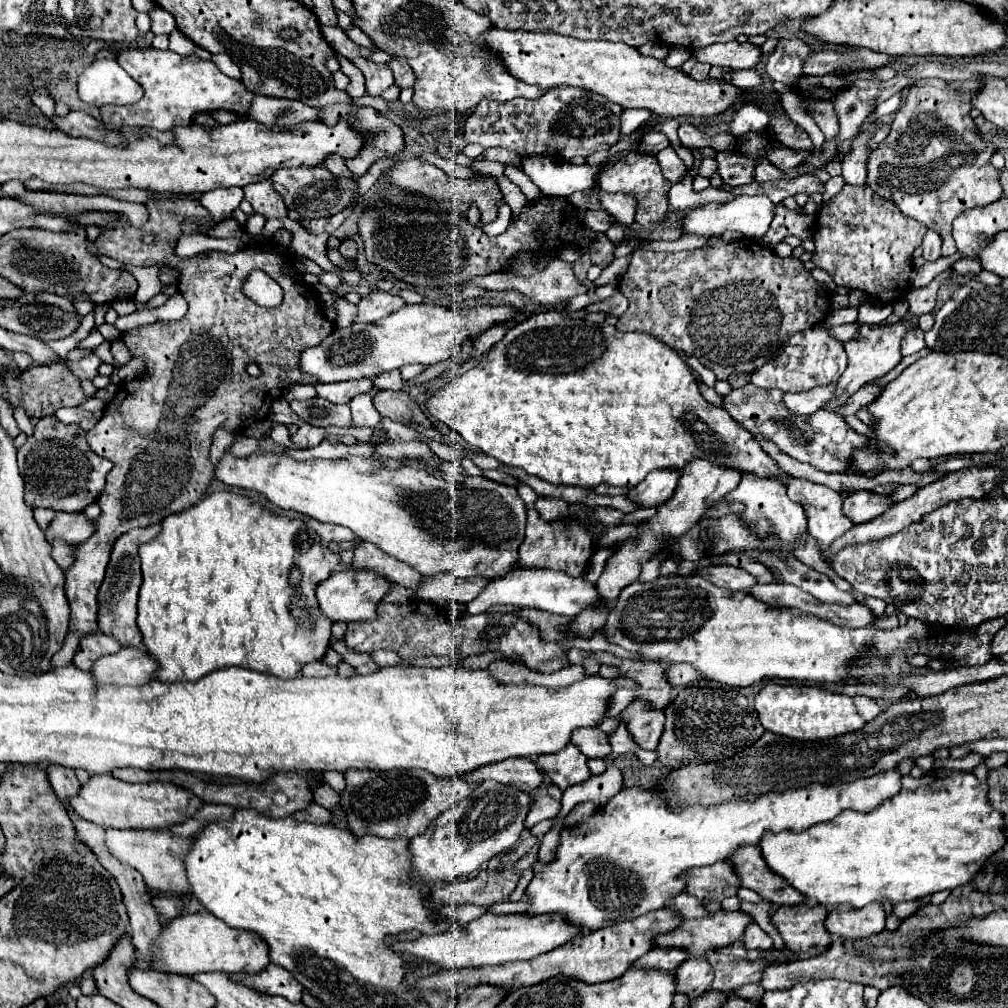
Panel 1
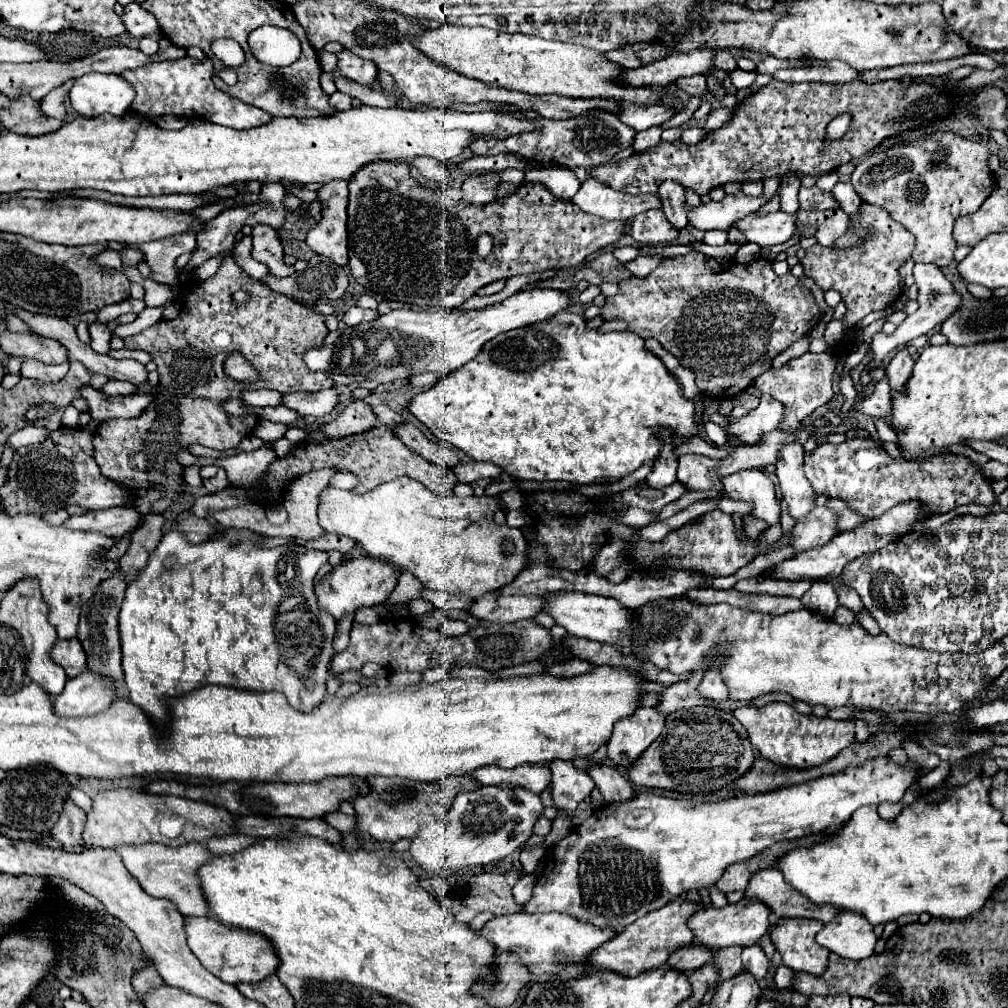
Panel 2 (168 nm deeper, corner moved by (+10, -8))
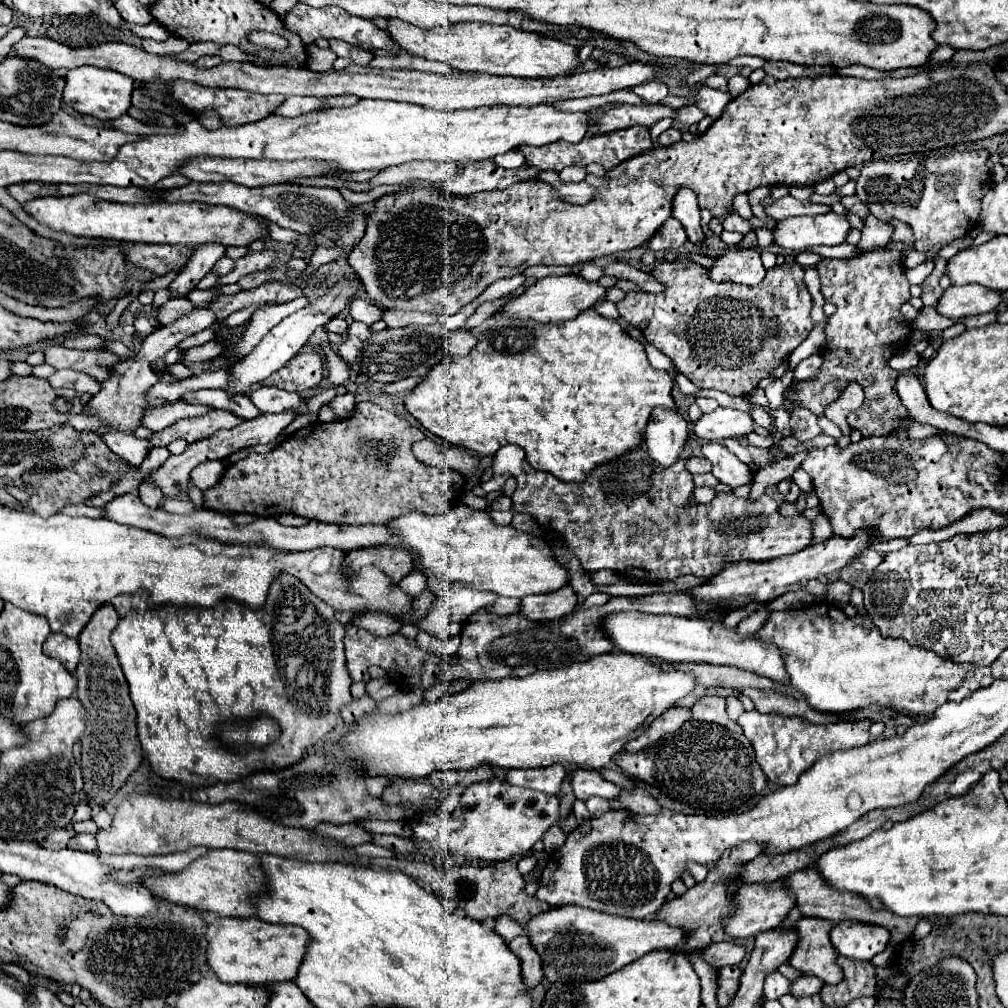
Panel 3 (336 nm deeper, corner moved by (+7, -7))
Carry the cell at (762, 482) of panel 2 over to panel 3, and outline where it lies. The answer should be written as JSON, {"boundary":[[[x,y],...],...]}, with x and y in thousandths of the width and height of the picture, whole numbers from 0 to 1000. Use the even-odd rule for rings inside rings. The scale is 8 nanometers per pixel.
{"boundary":[[[700,439],[696,443],[696,451],[706,457],[706,469],[724,483],[734,483],[746,477],[744,465],[718,441],[714,439]]]}

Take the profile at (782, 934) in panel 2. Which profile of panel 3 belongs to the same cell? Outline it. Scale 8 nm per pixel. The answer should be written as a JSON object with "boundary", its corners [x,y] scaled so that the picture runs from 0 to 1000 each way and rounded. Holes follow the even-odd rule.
{"boundary":[[[798,910],[790,914],[790,924],[794,928],[794,936],[784,949],[784,957],[800,967],[808,967],[821,977],[829,977],[837,971],[835,961],[829,951],[831,945],[823,936],[825,914],[819,912],[804,912]]]}

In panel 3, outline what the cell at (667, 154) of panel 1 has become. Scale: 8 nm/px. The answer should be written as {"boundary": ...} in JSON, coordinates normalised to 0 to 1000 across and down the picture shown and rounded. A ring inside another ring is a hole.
{"boundary":[[[679,188],[679,189],[671,191],[667,215],[671,215],[679,223],[681,233],[688,243],[694,243],[698,239],[700,233],[694,225],[694,207],[692,207],[692,201],[690,201],[690,193],[687,193],[687,189]]]}

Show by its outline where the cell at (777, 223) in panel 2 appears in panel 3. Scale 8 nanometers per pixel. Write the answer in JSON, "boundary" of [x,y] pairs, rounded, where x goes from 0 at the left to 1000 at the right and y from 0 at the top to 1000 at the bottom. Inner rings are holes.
{"boundary":[[[831,211],[786,215],[770,223],[768,241],[788,249],[800,249],[810,243],[833,243],[839,241],[843,227],[843,219]]]}

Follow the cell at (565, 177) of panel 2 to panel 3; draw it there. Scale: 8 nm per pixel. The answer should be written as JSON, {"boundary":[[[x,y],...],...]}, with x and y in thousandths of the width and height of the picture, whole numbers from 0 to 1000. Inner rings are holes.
{"boundary":[[[567,164],[567,166],[560,166],[560,170],[556,170],[556,178],[560,178],[562,182],[575,182],[581,176],[581,166],[575,164]]]}

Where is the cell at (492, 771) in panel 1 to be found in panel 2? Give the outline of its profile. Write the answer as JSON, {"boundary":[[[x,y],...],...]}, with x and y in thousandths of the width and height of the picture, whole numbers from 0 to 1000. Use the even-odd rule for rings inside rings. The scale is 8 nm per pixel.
{"boundary":[[[519,758],[513,762],[493,762],[481,760],[469,766],[469,772],[479,780],[507,780],[507,782],[521,782],[525,786],[539,786],[545,780],[545,762],[539,758]]]}

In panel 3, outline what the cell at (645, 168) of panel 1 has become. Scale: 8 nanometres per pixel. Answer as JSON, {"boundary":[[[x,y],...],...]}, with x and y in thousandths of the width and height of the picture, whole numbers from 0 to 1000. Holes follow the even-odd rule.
{"boundary":[[[669,215],[663,217],[663,221],[659,221],[659,225],[645,237],[643,245],[647,249],[663,249],[663,247],[675,247],[679,241],[683,239],[681,229],[677,225],[677,221],[673,221]]]}

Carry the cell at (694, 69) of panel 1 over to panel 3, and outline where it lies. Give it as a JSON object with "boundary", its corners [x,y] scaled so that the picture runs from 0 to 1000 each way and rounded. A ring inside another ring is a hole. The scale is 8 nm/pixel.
{"boundary":[[[696,84],[690,92],[690,106],[694,110],[698,110],[704,118],[712,118],[724,100],[726,100],[726,96],[722,92],[716,92],[712,88],[704,88],[700,84]]]}

